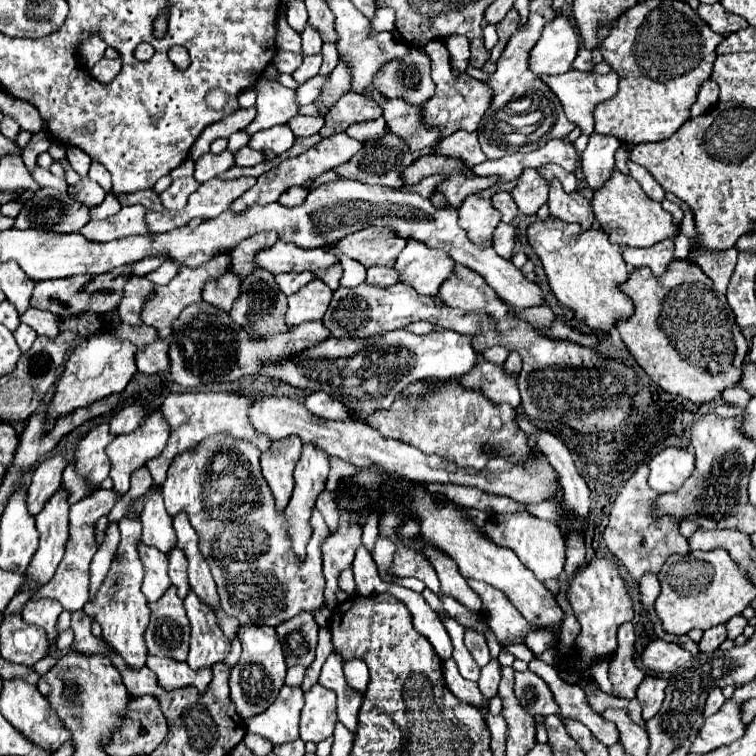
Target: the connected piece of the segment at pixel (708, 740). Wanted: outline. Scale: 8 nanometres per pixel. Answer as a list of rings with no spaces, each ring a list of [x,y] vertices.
[[[727,699],[715,715],[705,719],[705,725],[689,747],[689,753],[705,755],[717,747],[737,741],[743,733],[745,725],[741,723],[741,705],[735,705],[731,699]]]

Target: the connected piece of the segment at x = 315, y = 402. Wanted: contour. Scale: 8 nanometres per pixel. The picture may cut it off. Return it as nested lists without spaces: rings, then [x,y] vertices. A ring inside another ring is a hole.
[[[325,391],[307,395],[303,403],[307,409],[311,409],[317,417],[323,419],[353,419],[353,411],[349,411],[349,407],[345,407],[341,401],[333,399]]]

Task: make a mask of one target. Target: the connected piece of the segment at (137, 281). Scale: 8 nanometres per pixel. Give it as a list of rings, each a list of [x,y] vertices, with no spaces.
[[[131,277],[125,283],[123,299],[119,303],[119,317],[127,325],[141,325],[143,301],[153,293],[153,283],[147,277]]]

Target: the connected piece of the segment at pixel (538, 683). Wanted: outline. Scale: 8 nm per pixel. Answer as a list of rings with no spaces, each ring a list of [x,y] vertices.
[[[531,671],[515,673],[515,695],[519,703],[533,715],[549,716],[559,713],[559,707],[553,699],[553,695],[545,685],[543,679],[539,679]]]

